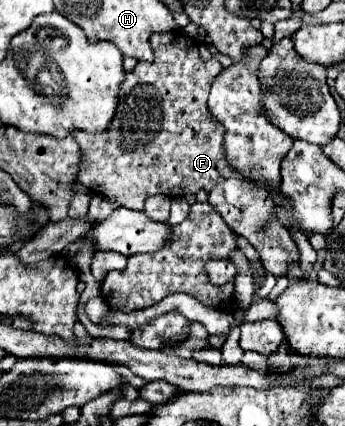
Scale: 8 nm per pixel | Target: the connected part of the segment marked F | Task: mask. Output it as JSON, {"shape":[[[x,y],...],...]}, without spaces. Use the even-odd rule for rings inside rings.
{"shape":[[[180,30],[164,32],[164,34],[152,34],[152,50],[154,50],[154,62],[138,62],[134,72],[126,74],[124,86],[122,86],[122,98],[116,110],[116,116],[110,124],[110,130],[104,134],[88,134],[88,132],[72,132],[74,140],[82,148],[82,164],[78,182],[86,186],[88,190],[116,200],[118,208],[130,208],[130,210],[142,210],[144,200],[154,194],[166,194],[170,198],[180,198],[186,194],[196,194],[198,190],[208,192],[208,202],[216,208],[216,212],[224,218],[224,222],[258,250],[260,260],[264,260],[264,268],[276,278],[286,276],[290,266],[300,260],[298,246],[292,238],[292,234],[286,228],[280,228],[278,224],[272,224],[268,232],[260,232],[260,220],[268,220],[268,212],[272,212],[274,202],[268,202],[268,194],[264,188],[260,188],[252,180],[244,180],[238,172],[232,172],[228,168],[228,162],[224,160],[222,142],[224,142],[224,128],[216,124],[208,116],[208,92],[214,78],[224,70],[218,60],[202,60],[198,54],[196,40],[188,38]]]}

